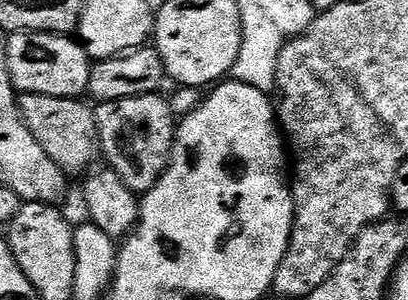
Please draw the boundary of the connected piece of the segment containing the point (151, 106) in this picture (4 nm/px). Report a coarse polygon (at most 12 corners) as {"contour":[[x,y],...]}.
{"contour":[[164,94],[97,103],[104,162],[134,193],[169,164]]}

